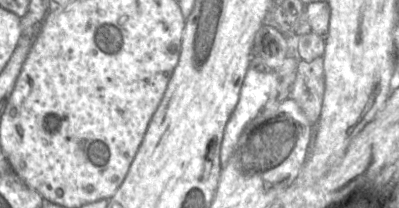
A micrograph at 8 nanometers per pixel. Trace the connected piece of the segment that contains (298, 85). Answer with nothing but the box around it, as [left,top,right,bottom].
[289,57,324,125]

